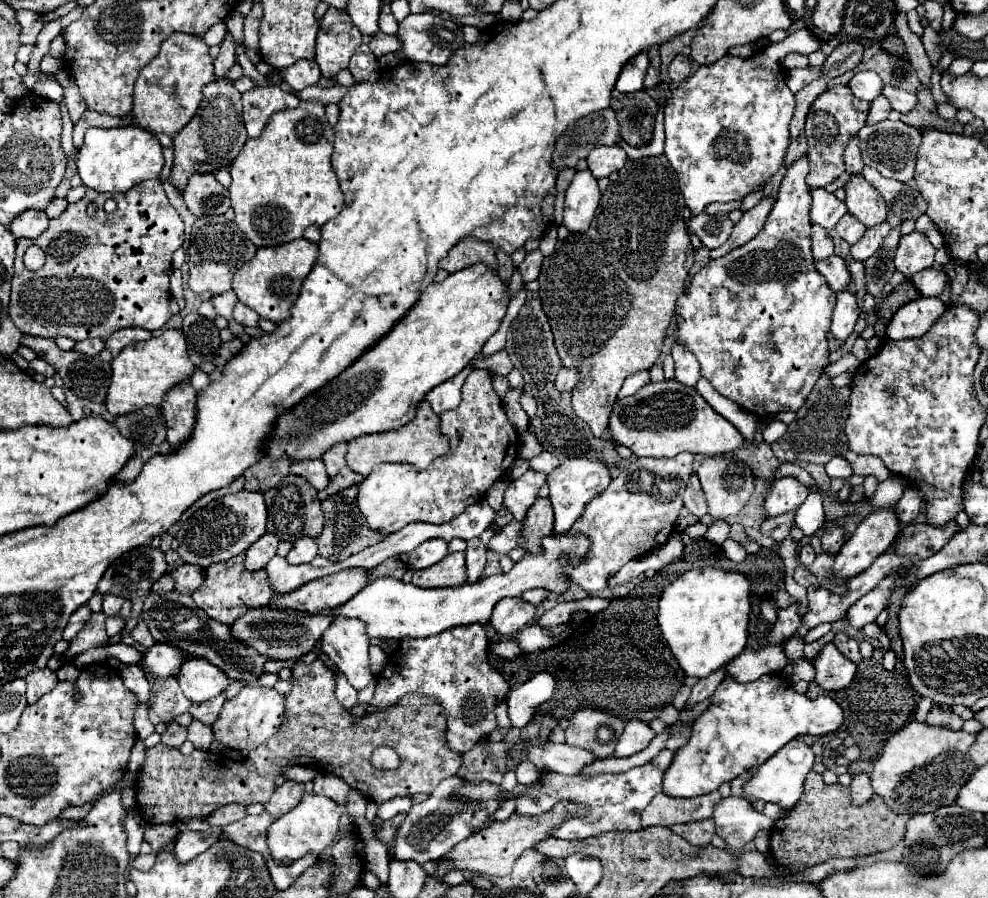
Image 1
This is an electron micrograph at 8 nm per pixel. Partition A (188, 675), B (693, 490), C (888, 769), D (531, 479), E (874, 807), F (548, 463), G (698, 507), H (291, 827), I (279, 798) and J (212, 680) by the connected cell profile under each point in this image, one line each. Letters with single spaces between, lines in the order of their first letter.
A J
B G
C
D
E
F
H
I

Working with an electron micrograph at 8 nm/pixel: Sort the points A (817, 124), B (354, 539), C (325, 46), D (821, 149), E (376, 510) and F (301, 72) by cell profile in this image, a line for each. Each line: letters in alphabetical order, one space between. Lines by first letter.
A D
B
C
E
F

